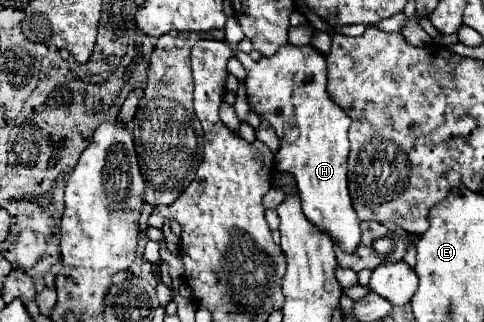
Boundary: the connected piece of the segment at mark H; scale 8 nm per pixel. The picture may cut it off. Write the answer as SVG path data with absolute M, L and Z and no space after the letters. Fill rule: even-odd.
M283 45L273 57L253 61L243 51L237 58L247 71L249 105L273 125L279 137L277 167L295 177L307 219L323 227L343 251L355 251L361 239L359 219L351 207L347 191L347 129L351 119L327 95L327 61L311 45Z

